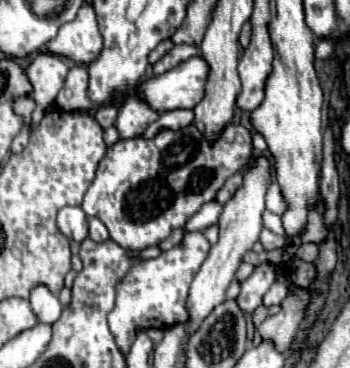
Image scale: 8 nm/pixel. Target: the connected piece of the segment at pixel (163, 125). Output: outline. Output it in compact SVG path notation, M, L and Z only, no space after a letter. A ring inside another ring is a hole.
M178 109L178 111L164 111L160 115L158 121L154 121L140 137L144 139L152 139L158 135L158 131L162 129L170 129L170 131L178 131L188 127L194 121L194 111L192 109Z

